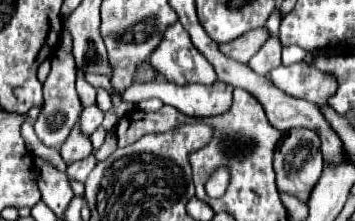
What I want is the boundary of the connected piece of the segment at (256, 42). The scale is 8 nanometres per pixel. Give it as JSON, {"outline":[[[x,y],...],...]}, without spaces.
{"outline":[[[256,28],[256,32],[246,32],[244,36],[240,36],[240,40],[232,40],[228,44],[220,44],[220,50],[238,60],[238,62],[248,62],[260,48],[262,44],[270,38],[270,32],[266,28]]]}

